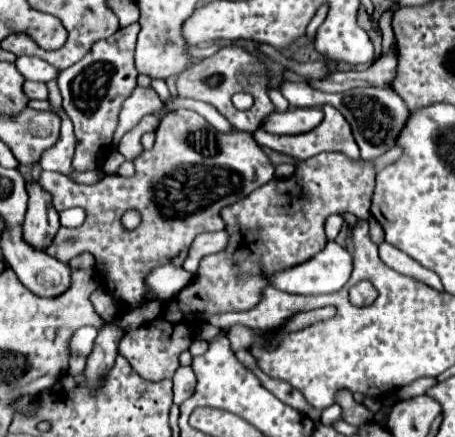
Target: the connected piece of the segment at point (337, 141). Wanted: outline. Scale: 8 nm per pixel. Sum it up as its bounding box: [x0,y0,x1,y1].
[254,105,360,165]

